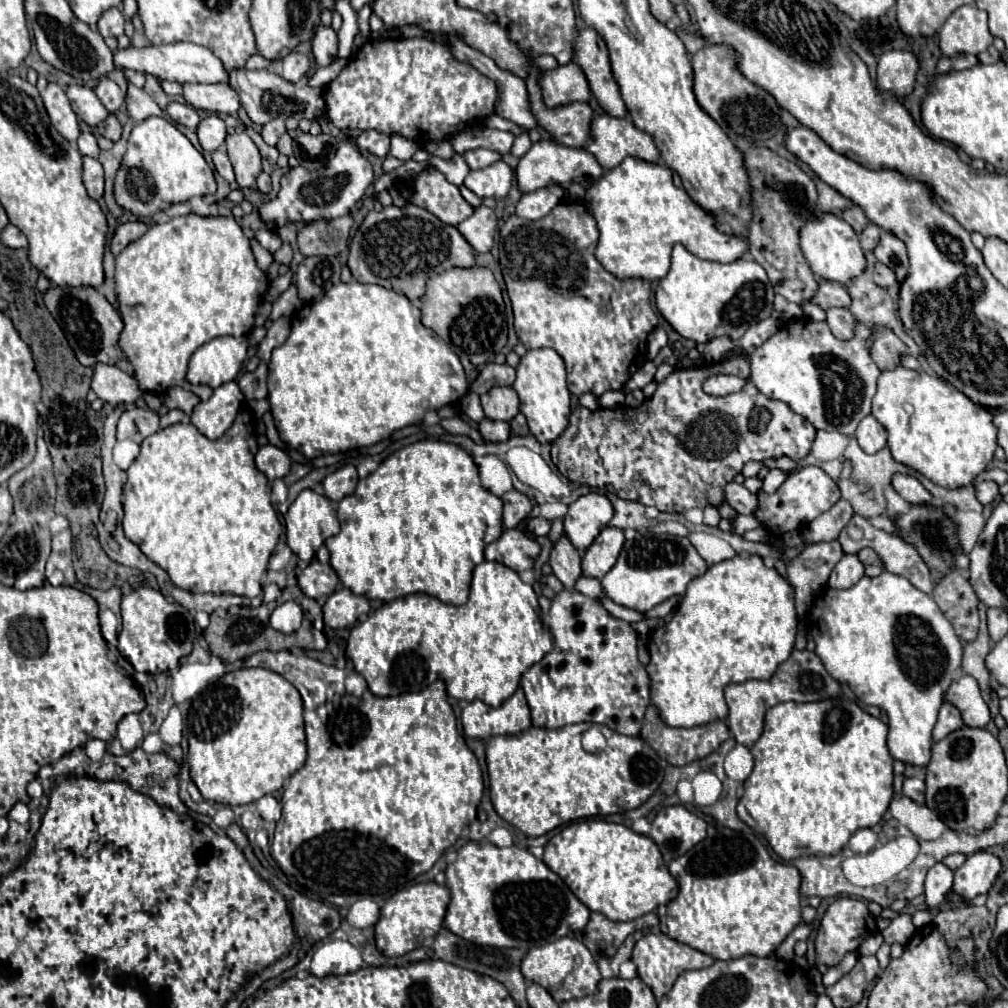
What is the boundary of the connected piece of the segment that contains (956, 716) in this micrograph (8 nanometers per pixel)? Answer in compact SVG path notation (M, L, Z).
M944 701L942 707L940 707L938 723L936 723L936 727L934 727L934 739L940 741L940 739L944 739L948 733L952 733L952 731L956 731L956 729L960 729L960 727L964 727L962 717L960 717L960 711L958 711L954 705L950 705L948 701Z

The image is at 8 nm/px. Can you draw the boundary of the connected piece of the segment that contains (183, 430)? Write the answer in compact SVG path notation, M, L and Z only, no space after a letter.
M246 407L246 409L240 409L240 415L236 417L234 425L226 431L224 437L216 439L216 441L210 441L206 439L192 423L176 423L176 425L170 425L166 429L160 429L158 433L146 437L142 441L142 451L140 455L134 459L134 463L128 467L128 481L124 485L124 519L122 519L122 527L124 527L124 535L134 541L142 553L154 561L156 565L160 565L168 575L170 575L170 581L180 587L180 589L186 589L190 593L232 593L232 595L244 595L244 597L256 597L260 593L260 585L262 585L262 577L266 573L266 565L268 565L268 559L278 543L278 537L282 533L282 525L278 521L278 515L270 503L270 485L266 475L256 471L256 465L254 465L254 455L256 455L256 449L258 449L258 443L254 439L254 421L252 421L252 411Z

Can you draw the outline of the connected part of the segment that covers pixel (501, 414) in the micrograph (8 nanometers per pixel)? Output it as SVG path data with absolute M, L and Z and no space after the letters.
M494 387L486 395L480 397L484 415L488 419L512 421L518 415L518 395L512 387Z

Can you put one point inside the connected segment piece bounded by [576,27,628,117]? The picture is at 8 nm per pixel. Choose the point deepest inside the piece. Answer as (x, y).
(592, 53)

